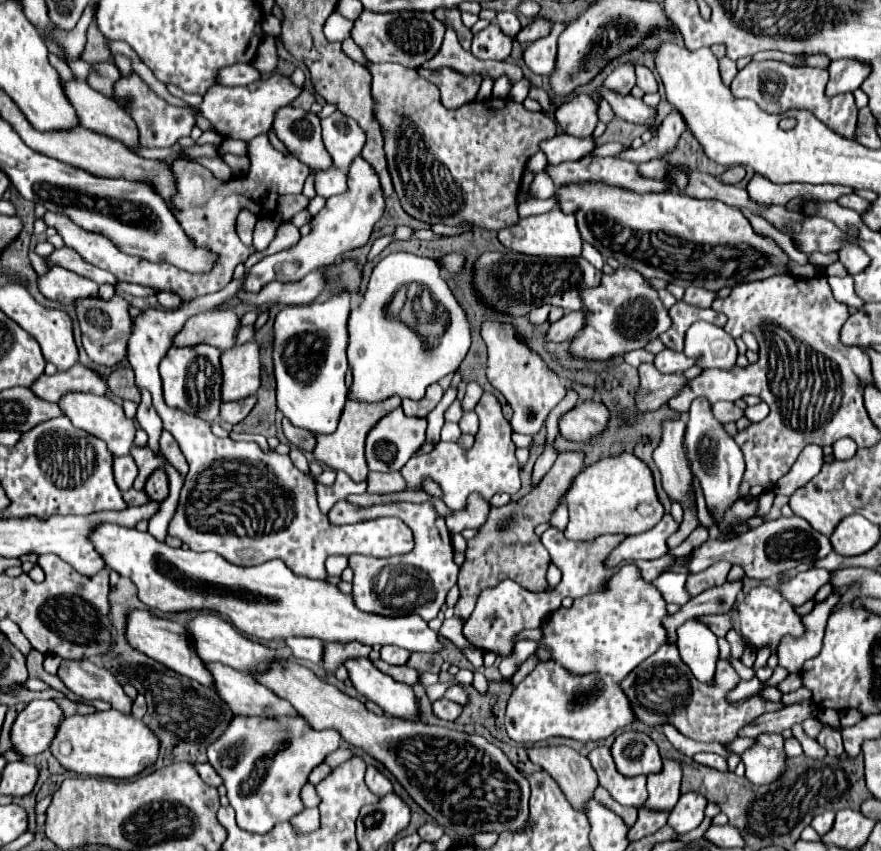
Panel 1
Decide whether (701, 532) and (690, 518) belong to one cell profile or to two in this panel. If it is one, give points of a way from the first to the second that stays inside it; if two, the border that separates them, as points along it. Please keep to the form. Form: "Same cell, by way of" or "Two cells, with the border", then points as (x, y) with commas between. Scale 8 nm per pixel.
Two cells, with the border (670, 549), (675, 549), (676, 547), (681, 545), (700, 523)

